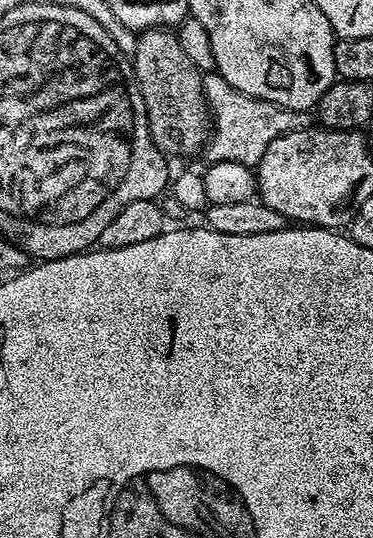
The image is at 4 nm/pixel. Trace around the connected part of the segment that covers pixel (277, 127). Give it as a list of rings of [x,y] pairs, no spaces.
[[[217,71],[203,73],[203,90],[207,96],[207,107],[211,110],[213,126],[213,132],[205,146],[208,162],[232,161],[255,167],[258,166],[261,155],[269,151],[269,143],[273,143],[273,139],[298,129],[312,128],[313,117],[310,112],[283,109],[280,105],[245,95],[237,91],[237,87],[225,83],[225,79]]]

